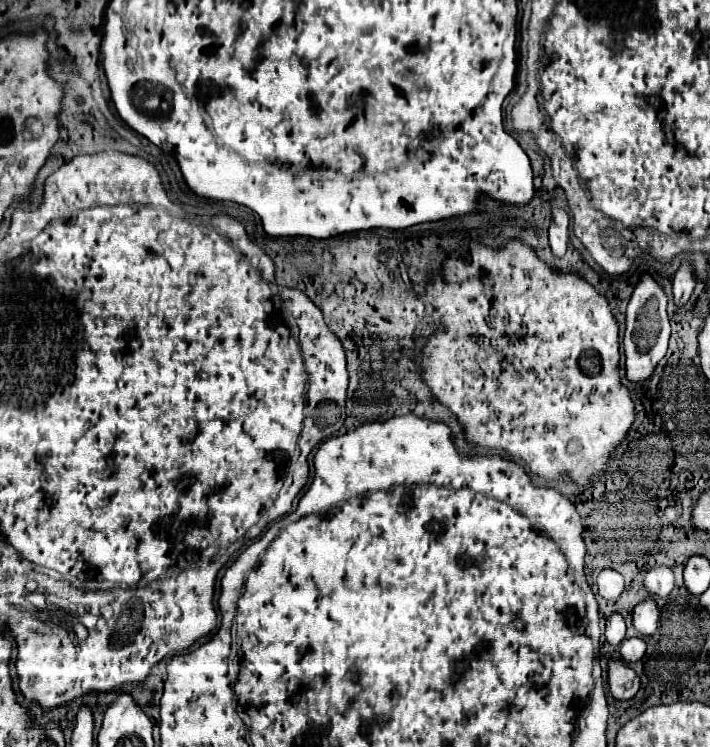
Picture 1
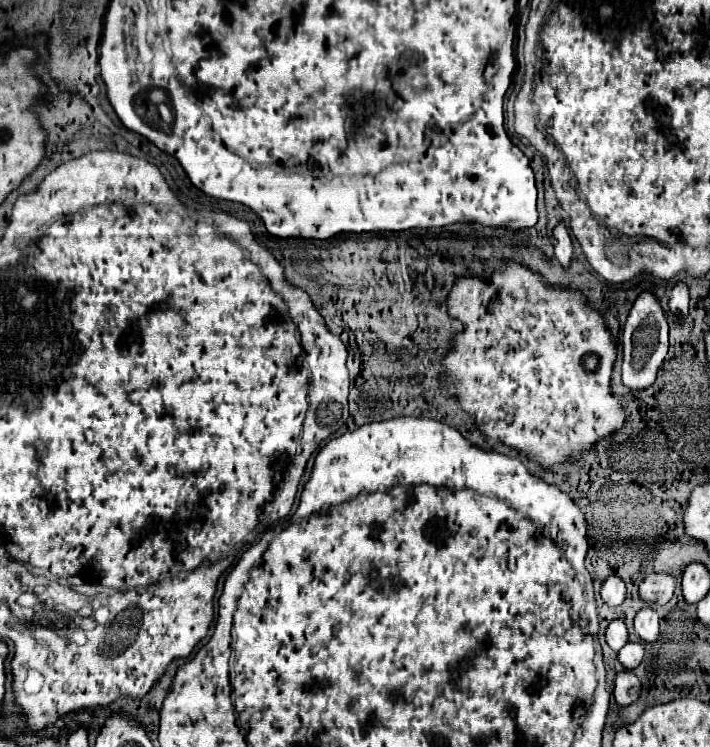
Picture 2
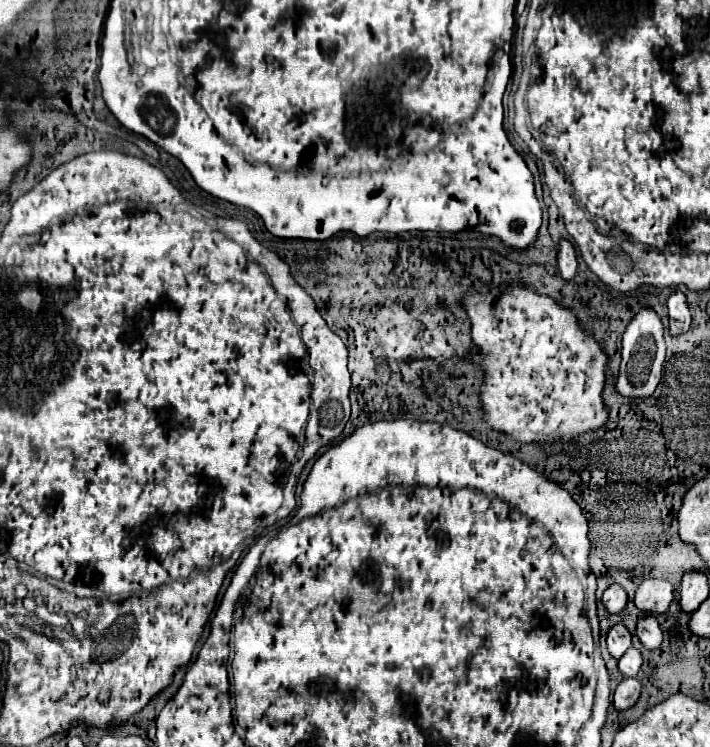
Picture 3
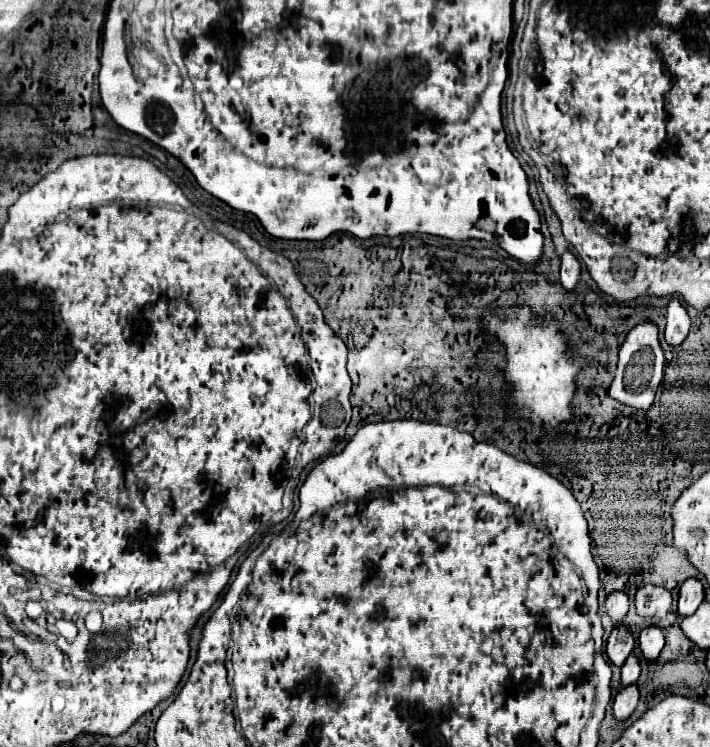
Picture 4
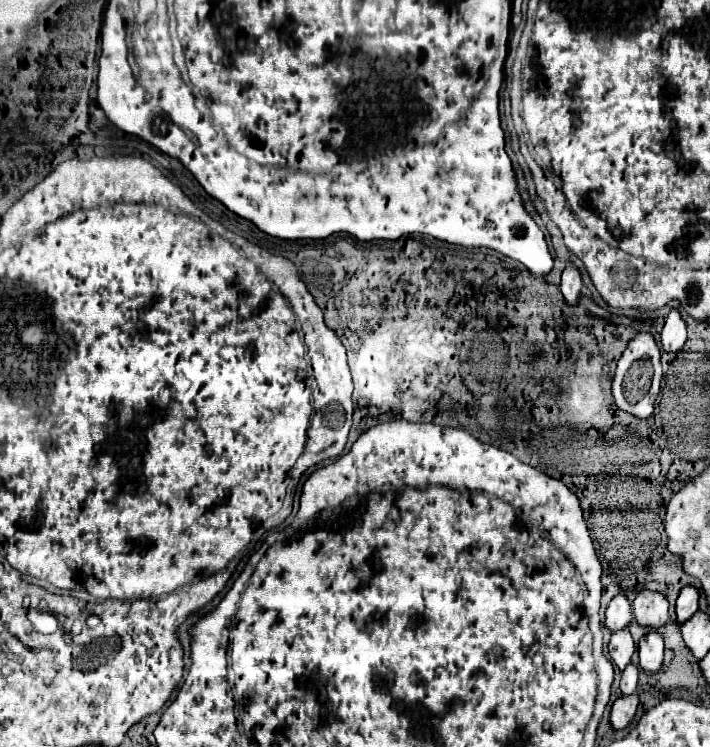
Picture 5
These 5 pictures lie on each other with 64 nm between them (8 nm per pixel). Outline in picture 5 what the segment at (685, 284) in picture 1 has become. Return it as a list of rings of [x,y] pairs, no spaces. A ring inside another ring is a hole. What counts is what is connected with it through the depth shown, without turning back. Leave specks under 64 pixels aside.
[[[672,310],[668,314],[660,336],[662,336],[660,342],[662,342],[664,352],[678,352],[684,346],[684,342],[686,342],[686,322],[682,320],[678,310]]]

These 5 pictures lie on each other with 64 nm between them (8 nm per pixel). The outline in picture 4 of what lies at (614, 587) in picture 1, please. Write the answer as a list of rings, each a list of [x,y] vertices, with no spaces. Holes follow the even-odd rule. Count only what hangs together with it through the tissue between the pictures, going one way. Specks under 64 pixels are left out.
[[[612,592],[606,598],[606,612],[614,624],[622,624],[624,616],[628,614],[628,596],[624,592]]]

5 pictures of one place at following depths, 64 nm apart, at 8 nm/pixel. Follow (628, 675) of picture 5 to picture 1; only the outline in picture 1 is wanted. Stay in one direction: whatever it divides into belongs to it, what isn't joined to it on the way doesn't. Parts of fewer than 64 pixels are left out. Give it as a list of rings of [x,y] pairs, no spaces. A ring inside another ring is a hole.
[[[626,638],[620,646],[620,656],[624,662],[638,662],[646,652],[646,642],[642,638]]]

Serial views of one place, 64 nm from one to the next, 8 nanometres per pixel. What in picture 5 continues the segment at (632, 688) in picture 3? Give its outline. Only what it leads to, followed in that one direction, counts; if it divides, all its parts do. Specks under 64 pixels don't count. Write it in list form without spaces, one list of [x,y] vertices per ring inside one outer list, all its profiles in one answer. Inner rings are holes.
[[[638,694],[620,696],[610,710],[610,726],[612,730],[624,730],[630,726],[634,714],[638,710]]]

